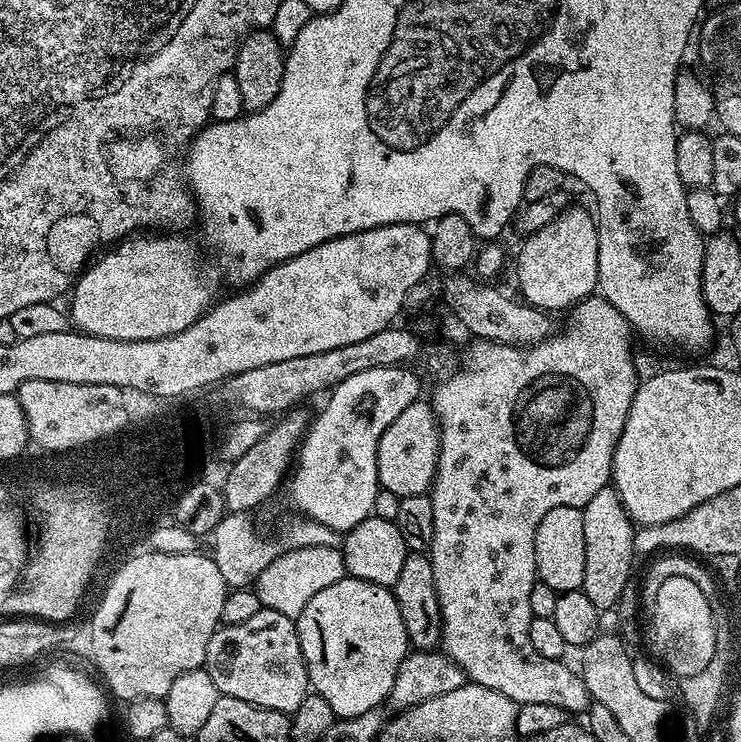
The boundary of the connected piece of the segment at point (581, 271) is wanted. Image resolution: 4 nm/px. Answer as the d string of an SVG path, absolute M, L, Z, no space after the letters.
M569 206L542 230L523 237L524 245L516 256L519 295L534 308L569 309L598 288L598 230L591 211Z

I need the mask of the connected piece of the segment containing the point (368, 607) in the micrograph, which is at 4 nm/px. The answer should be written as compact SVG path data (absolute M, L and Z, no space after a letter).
M345 575L315 594L295 621L311 691L326 698L336 717L358 718L387 701L398 666L410 651L406 626L391 588Z

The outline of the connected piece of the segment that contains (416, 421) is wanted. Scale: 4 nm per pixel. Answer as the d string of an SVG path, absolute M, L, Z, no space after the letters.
M419 398L394 419L377 443L379 487L399 497L427 493L436 477L439 453L440 422L432 413L431 403Z

